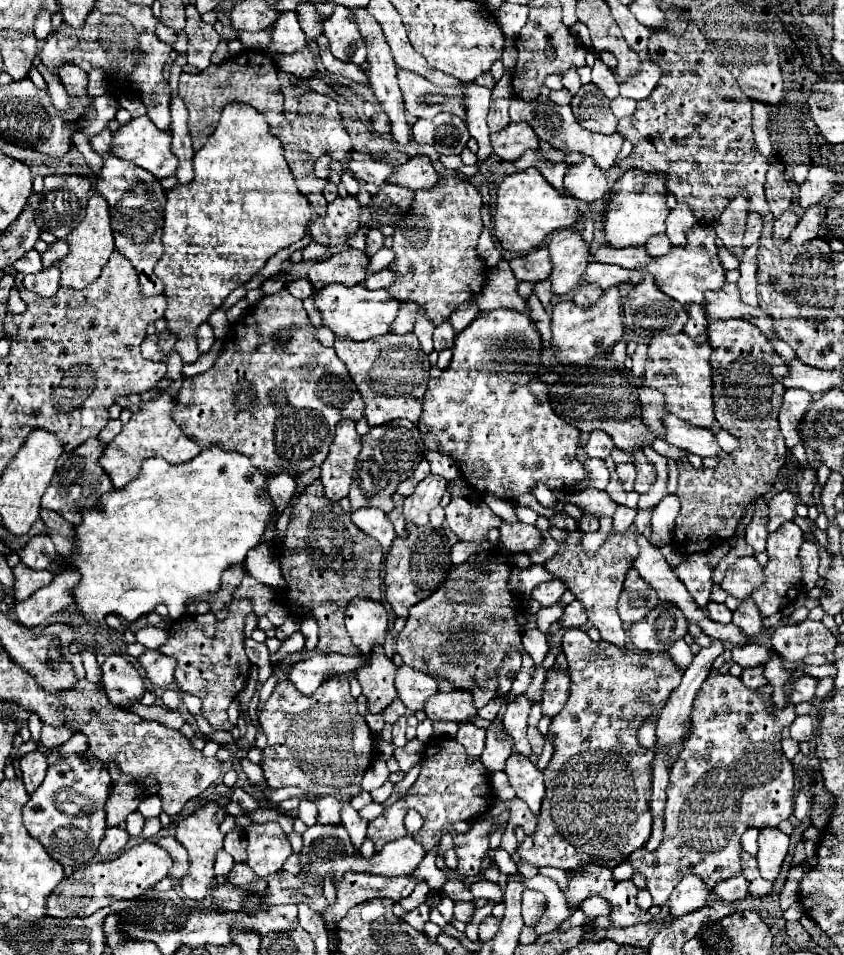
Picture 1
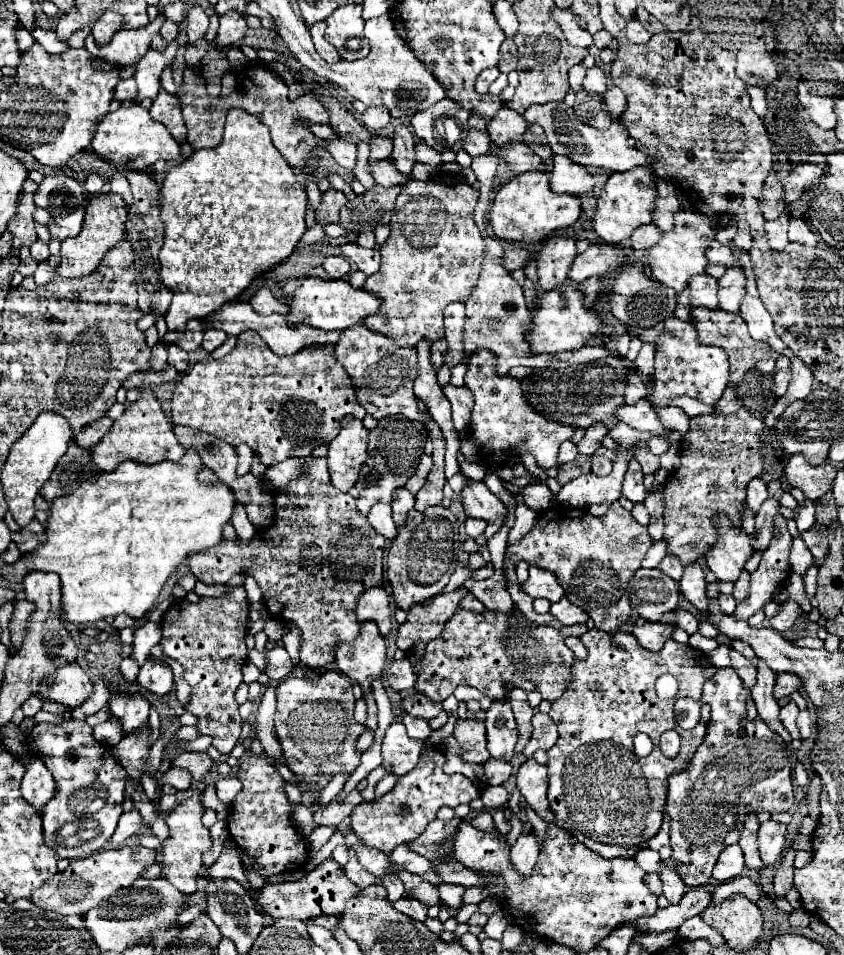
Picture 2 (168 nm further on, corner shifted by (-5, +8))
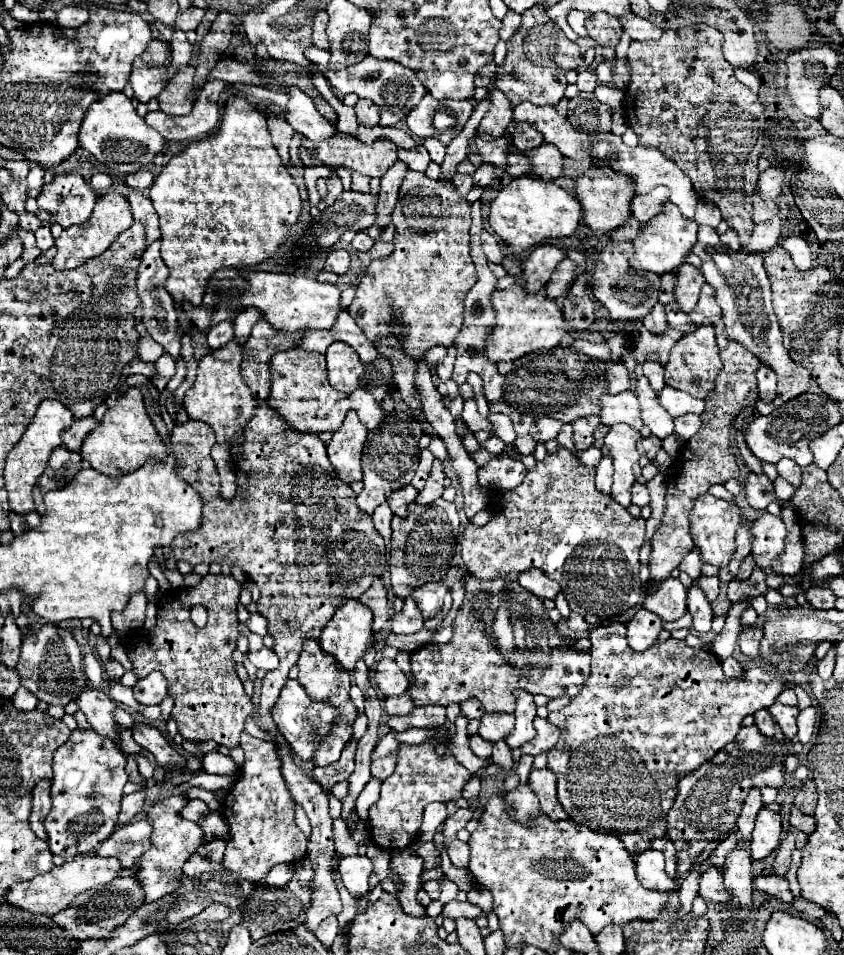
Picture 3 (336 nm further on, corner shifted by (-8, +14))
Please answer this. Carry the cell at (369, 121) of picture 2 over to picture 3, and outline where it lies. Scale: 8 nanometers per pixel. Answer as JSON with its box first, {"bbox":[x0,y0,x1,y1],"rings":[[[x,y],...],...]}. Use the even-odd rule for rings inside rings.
{"bbox":[355,100,379,126],"rings":[[[359,100],[355,104],[355,114],[361,126],[377,126],[379,122],[379,108],[371,100]]]}

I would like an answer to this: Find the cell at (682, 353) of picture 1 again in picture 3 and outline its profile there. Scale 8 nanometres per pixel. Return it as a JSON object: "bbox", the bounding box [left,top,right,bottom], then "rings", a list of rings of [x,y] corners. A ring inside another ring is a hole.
{"bbox":[665,326,723,398],"rings":[[[701,326],[695,332],[681,338],[671,348],[671,358],[665,366],[665,382],[673,388],[689,392],[695,398],[705,398],[715,386],[715,376],[719,374],[721,366],[723,364],[721,364],[721,358],[719,358],[715,330],[713,330],[713,326]]]}

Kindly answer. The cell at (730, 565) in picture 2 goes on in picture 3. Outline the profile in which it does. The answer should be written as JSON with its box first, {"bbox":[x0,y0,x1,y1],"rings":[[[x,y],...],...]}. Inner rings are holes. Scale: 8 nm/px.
{"bbox":[689,494,741,566],"rings":[[[703,494],[695,500],[695,506],[689,514],[689,532],[691,538],[695,542],[695,548],[701,552],[701,560],[707,564],[715,564],[715,566],[725,566],[731,560],[731,552],[735,548],[735,532],[737,532],[737,524],[739,524],[741,516],[739,516],[739,508],[735,502],[729,500],[719,500],[711,494]]]}

